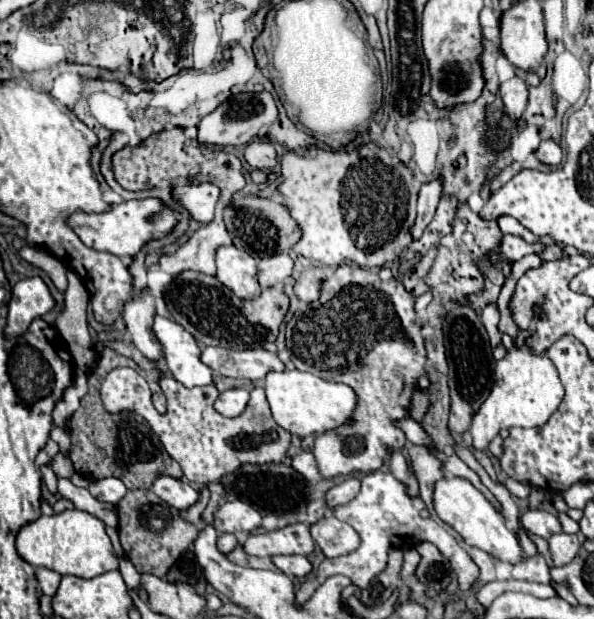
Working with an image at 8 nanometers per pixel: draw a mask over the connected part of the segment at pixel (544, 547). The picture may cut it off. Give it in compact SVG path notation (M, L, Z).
M526 532L527 535L529 536L529 538L536 544L537 546L537 549L538 551L541 553L541 555L543 555L547 561L547 565L551 568L554 566L553 564L553 560L551 558L551 554L550 554L550 551L548 550L548 542L547 540L541 538L541 537L538 537L538 536L535 536L535 535L532 535L528 532Z

